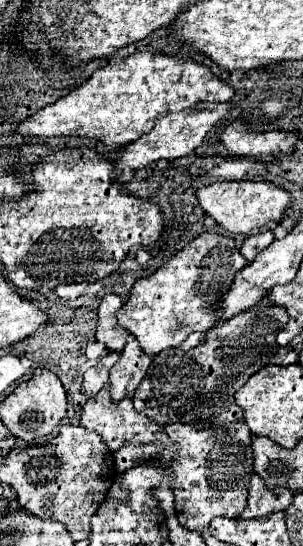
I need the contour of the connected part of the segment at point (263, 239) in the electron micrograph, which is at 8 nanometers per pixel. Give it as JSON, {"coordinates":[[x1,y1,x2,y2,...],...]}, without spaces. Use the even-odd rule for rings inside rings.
{"coordinates":[[265,230,265,232,259,232,259,234,251,234,243,240,241,244,241,254,251,262,255,254,261,252,261,246,265,248,267,244,273,242,273,232,271,230]]}

